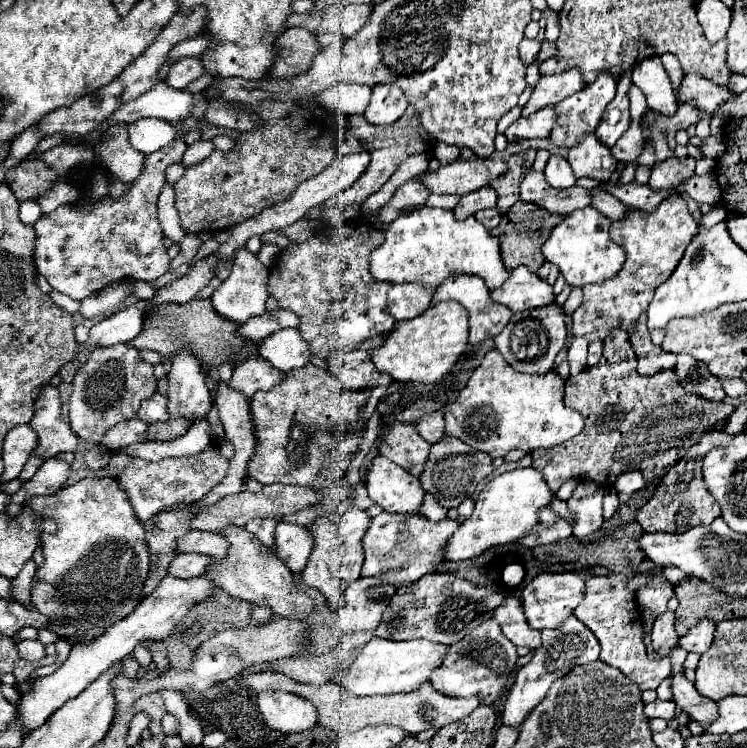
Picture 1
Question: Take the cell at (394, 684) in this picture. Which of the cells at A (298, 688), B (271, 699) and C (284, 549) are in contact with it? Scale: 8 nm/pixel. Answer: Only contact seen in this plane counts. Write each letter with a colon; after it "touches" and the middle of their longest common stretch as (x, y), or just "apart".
A: touches (379, 694)
B: apart
C: apart

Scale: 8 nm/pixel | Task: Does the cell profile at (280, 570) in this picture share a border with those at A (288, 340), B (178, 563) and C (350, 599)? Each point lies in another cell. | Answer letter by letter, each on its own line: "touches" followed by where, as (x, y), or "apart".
A: apart
B: touches (207, 564)
C: apart

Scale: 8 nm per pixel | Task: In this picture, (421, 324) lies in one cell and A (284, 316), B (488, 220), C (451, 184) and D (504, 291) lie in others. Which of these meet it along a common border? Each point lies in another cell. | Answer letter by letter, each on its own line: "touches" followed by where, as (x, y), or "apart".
A: apart
B: apart
C: apart
D: apart

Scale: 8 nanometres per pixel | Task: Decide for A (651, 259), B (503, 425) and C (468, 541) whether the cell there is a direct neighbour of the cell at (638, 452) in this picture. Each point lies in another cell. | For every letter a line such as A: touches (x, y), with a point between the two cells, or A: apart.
A: touches (616, 327)
B: touches (571, 409)
C: touches (543, 477)

